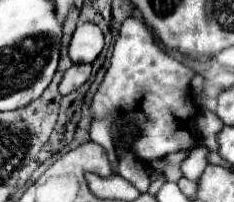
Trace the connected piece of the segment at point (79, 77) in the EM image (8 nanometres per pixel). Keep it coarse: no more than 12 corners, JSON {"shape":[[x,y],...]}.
{"shape":[[89,64],[71,66],[65,72],[59,92],[81,88],[91,76]]}

